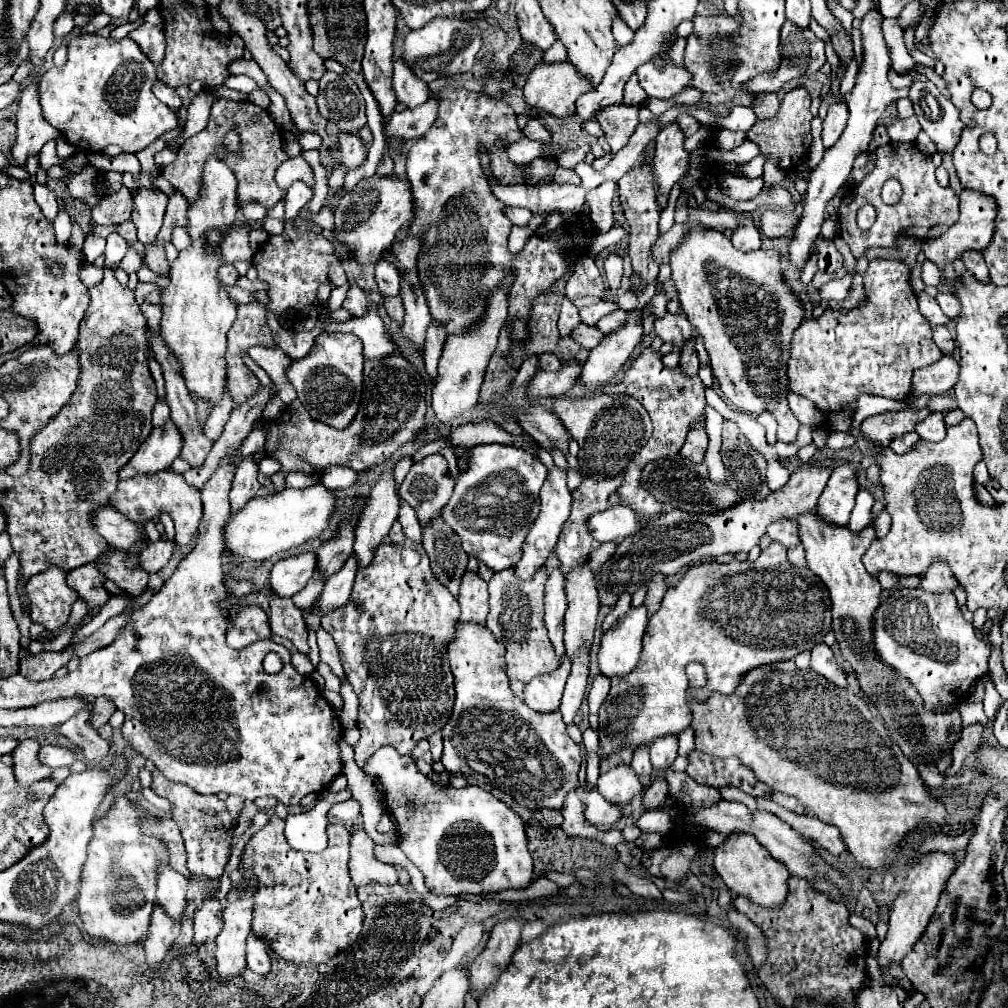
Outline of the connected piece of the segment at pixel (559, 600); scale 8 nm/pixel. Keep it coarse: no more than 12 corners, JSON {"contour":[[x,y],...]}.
{"contour":[[564,576],[546,582],[546,628],[558,660],[564,660]]}

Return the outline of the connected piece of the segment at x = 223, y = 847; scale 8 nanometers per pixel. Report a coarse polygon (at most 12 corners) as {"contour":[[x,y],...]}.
{"contour":[[152,774],[174,804],[196,876],[220,878],[242,796],[202,796]]}

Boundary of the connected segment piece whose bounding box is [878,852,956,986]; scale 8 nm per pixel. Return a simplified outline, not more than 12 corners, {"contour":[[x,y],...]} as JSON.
{"contour":[[930,852],[908,872],[878,950],[888,986],[926,930],[954,872],[952,854]]}

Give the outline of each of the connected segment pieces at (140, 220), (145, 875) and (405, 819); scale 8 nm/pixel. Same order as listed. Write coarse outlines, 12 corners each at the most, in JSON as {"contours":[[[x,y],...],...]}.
{"contours":[[[138,188],[132,222],[144,246],[156,244],[168,196]],[[118,796],[92,824],[76,900],[88,940],[150,934],[166,842]],[[380,748],[398,846],[432,894],[524,890],[522,818]]]}

